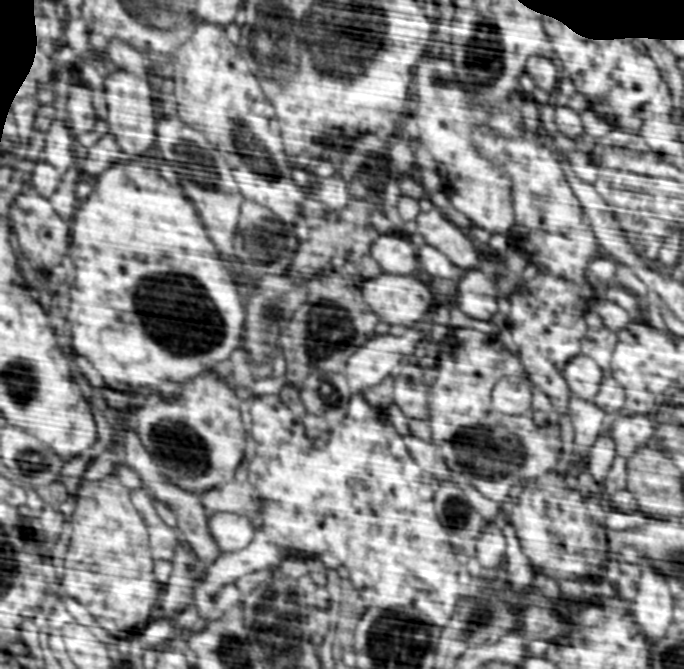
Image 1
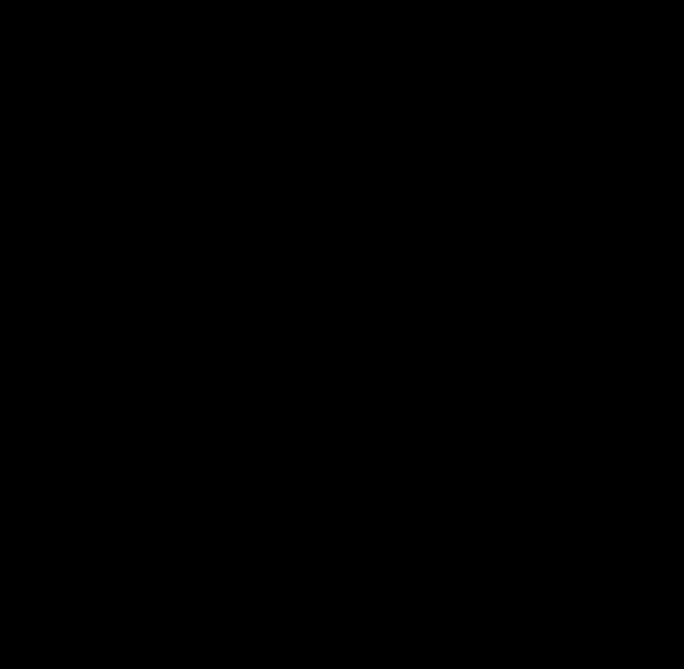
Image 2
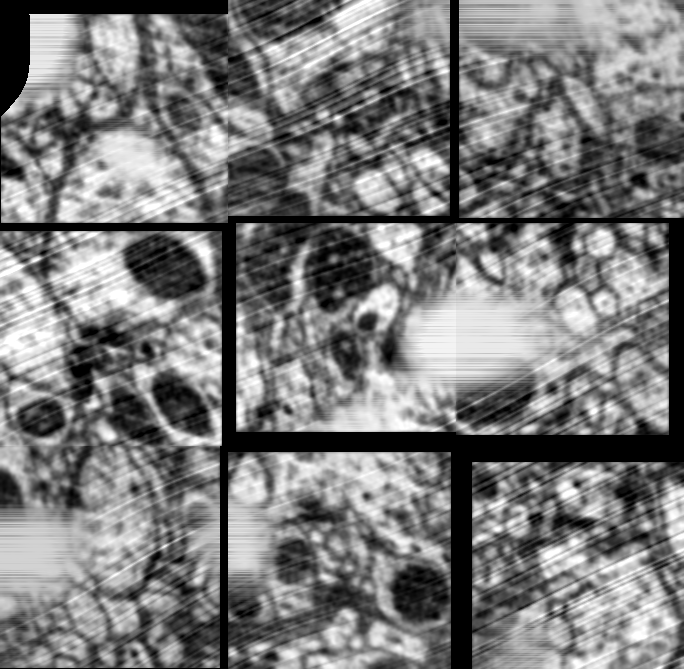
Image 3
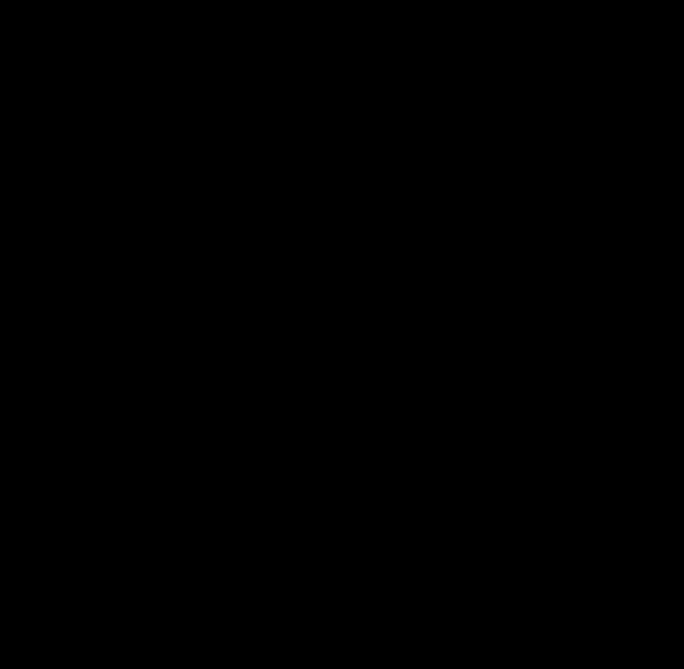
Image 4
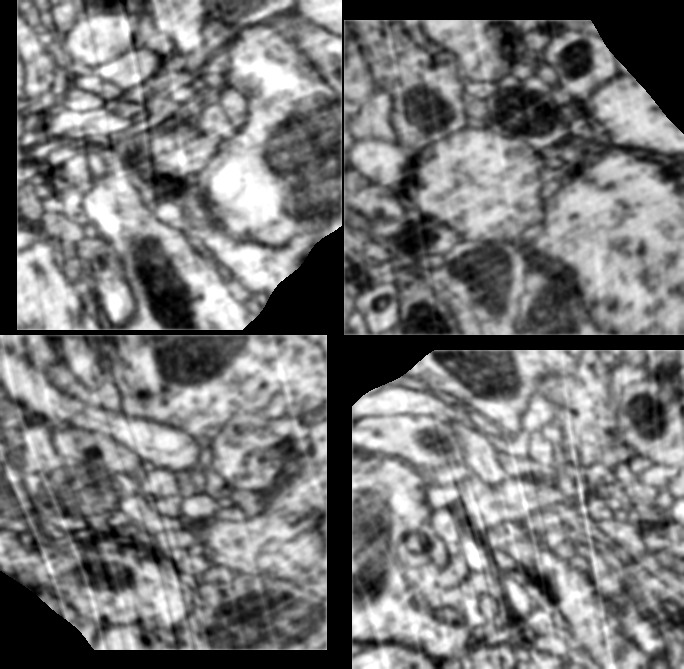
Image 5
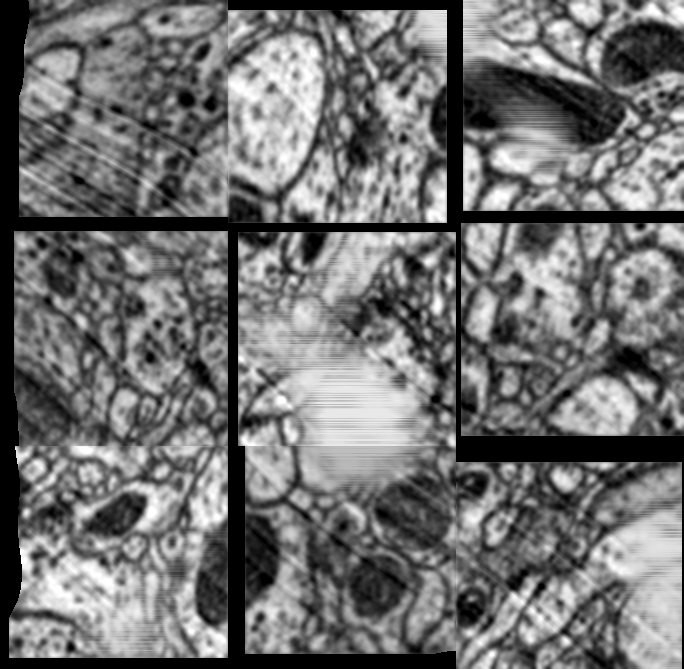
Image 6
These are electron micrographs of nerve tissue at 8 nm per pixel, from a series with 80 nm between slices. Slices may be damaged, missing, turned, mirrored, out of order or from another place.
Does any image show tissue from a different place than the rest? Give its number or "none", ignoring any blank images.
6

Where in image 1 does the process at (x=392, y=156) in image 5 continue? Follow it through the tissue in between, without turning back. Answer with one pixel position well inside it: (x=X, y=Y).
(x=232, y=531)

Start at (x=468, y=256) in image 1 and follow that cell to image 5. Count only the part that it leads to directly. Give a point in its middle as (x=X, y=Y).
(x=95, y=122)

